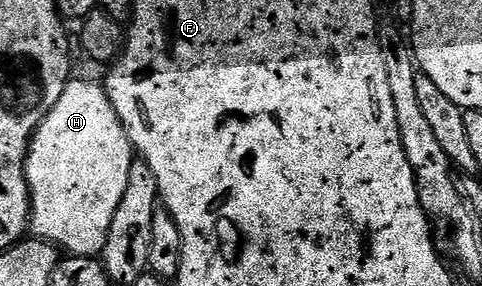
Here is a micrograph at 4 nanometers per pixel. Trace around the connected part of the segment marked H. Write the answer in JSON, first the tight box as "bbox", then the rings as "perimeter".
{"bbox":[27,78,133,258],"perimeter":[[[78,78],[67,83],[61,100],[53,104],[31,137],[31,147],[27,150],[27,187],[31,189],[29,230],[34,237],[50,242],[68,255],[89,258],[103,253],[109,224],[113,224],[113,212],[117,212],[117,204],[121,204],[121,196],[125,196],[125,184],[129,184],[133,151],[106,89],[100,83],[98,86]]]}

